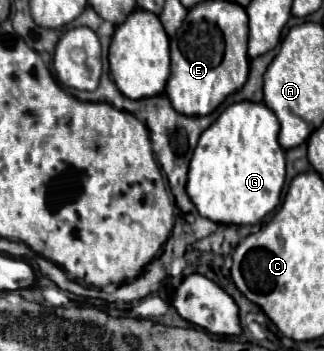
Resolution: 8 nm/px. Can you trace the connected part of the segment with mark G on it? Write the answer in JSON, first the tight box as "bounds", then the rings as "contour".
{"bounds":[186,102,286,224],"contour":[[[238,102],[204,130],[190,160],[186,192],[200,216],[216,224],[258,224],[280,204],[286,176],[284,150],[278,144],[280,124],[266,104]]]}

